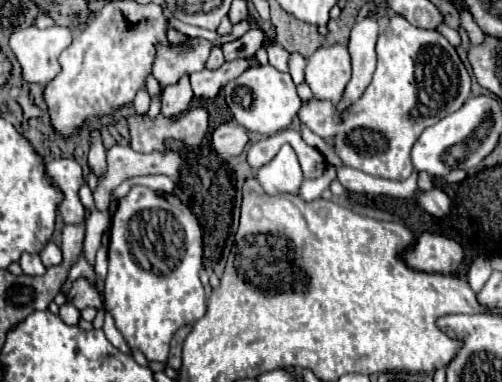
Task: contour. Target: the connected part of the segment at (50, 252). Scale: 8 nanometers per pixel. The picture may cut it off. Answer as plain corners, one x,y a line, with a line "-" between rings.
50,242
50,244
40,252
40,258
42,258
44,266
50,268
50,266
56,266
56,264
62,262
62,252
60,252
60,248
58,248
54,242

